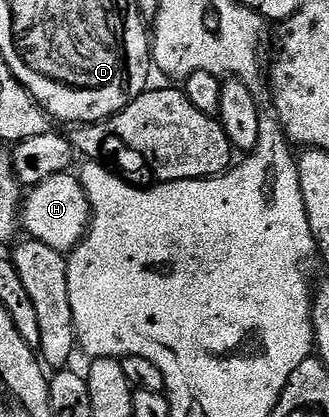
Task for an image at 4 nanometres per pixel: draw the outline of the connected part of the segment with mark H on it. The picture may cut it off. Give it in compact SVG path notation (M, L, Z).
M73 172L54 173L52 179L44 179L44 183L33 186L25 194L20 210L20 225L26 229L33 240L48 243L63 255L69 254L77 247L90 229L90 200L84 191L81 180L73 177Z

